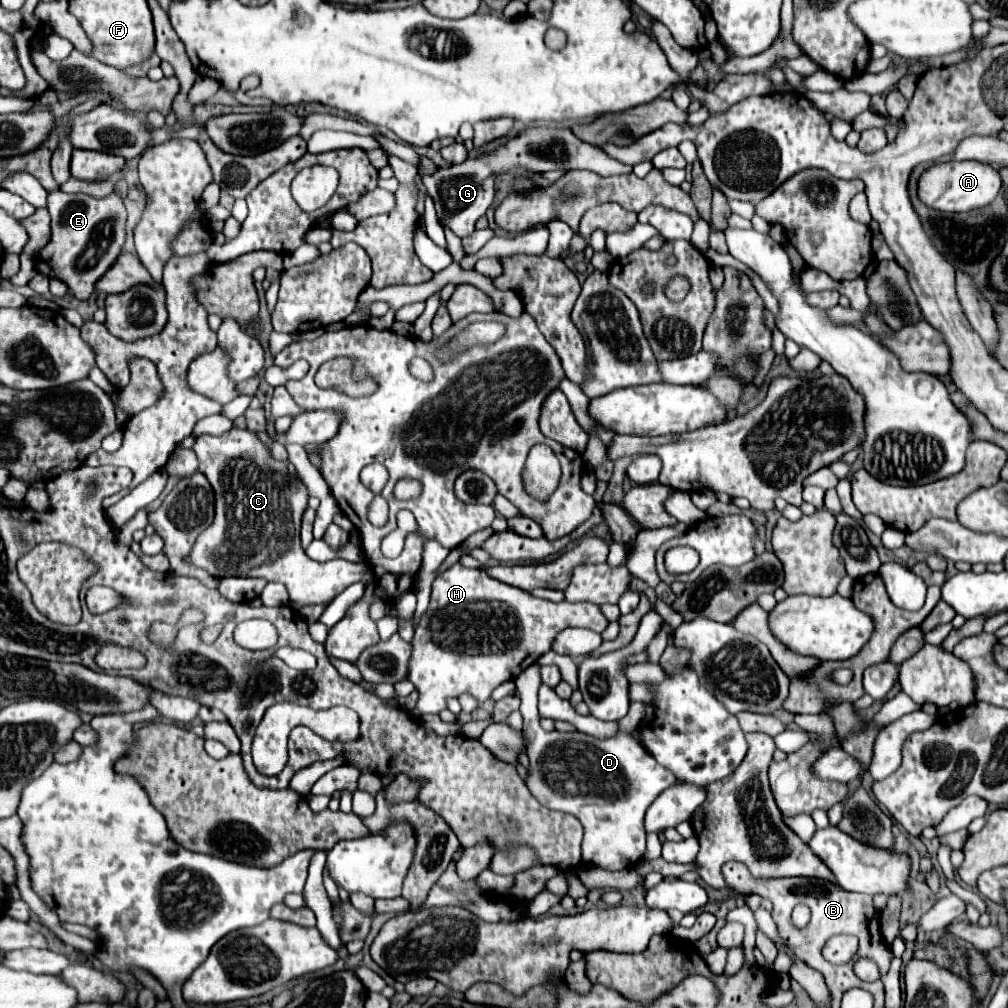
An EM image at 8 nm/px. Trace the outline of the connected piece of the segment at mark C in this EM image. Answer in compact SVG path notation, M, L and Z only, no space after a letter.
M232 427L222 435L202 435L194 443L194 453L200 461L200 471L208 477L216 493L216 517L214 523L196 539L196 545L190 553L190 561L196 567L206 569L214 577L262 577L266 581L278 581L286 585L290 603L296 605L294 609L300 611L308 605L328 605L336 595L340 595L346 587L362 581L366 585L372 583L372 575L364 561L350 562L342 559L318 563L312 561L302 545L300 545L300 519L304 509L308 507L308 487L302 479L288 477L288 465L272 457L266 449L266 443L260 441L258 433L250 429Z

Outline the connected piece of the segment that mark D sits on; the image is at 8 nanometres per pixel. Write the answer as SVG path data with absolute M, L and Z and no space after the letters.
M530 665L530 669L522 671L514 683L522 699L522 733L526 737L530 759L526 785L530 793L544 807L578 817L584 827L582 861L586 865L596 865L608 871L634 867L646 850L646 809L664 789L676 783L676 777L666 767L658 765L654 757L632 737L644 717L644 703L632 703L628 715L618 721L618 733L598 741L580 731L560 733L542 729L536 711L536 695L540 687L538 665Z

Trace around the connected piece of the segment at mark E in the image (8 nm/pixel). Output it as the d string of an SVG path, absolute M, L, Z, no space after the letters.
M112 191L104 199L90 197L86 193L62 193L48 195L48 211L52 217L52 239L34 257L38 273L64 281L76 295L76 299L90 299L94 285L106 275L106 271L118 261L118 255L126 245L126 207L124 197Z

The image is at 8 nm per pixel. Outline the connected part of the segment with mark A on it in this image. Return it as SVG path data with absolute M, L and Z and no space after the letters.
M946 161L930 167L918 181L920 199L938 211L962 213L966 209L980 209L982 205L990 205L994 197L998 197L998 189L1002 189L1000 173L980 161Z

